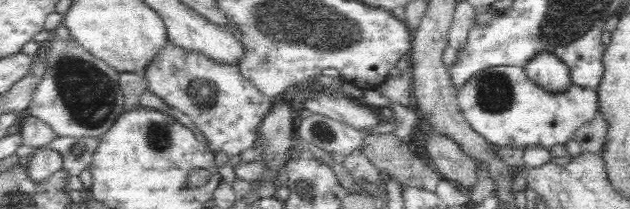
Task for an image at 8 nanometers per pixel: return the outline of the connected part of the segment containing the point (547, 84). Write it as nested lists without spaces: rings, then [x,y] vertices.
[[[542,52],[533,56],[524,66],[524,71],[530,80],[548,91],[568,91],[573,85],[568,66],[550,53]]]

